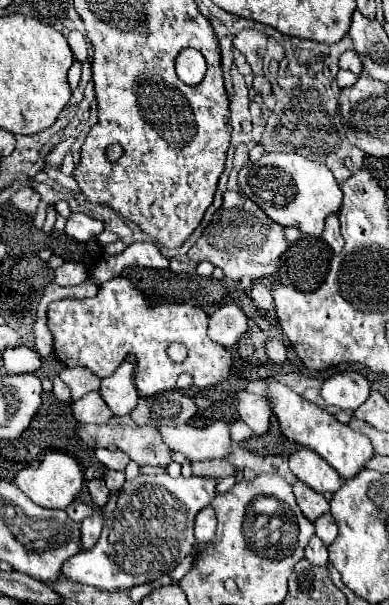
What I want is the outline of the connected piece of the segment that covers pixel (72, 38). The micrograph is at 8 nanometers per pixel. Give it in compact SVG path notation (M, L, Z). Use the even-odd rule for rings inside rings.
M71 31L67 41L69 41L69 47L71 47L75 59L83 63L87 59L87 43L85 43L85 37L81 35L81 31Z

